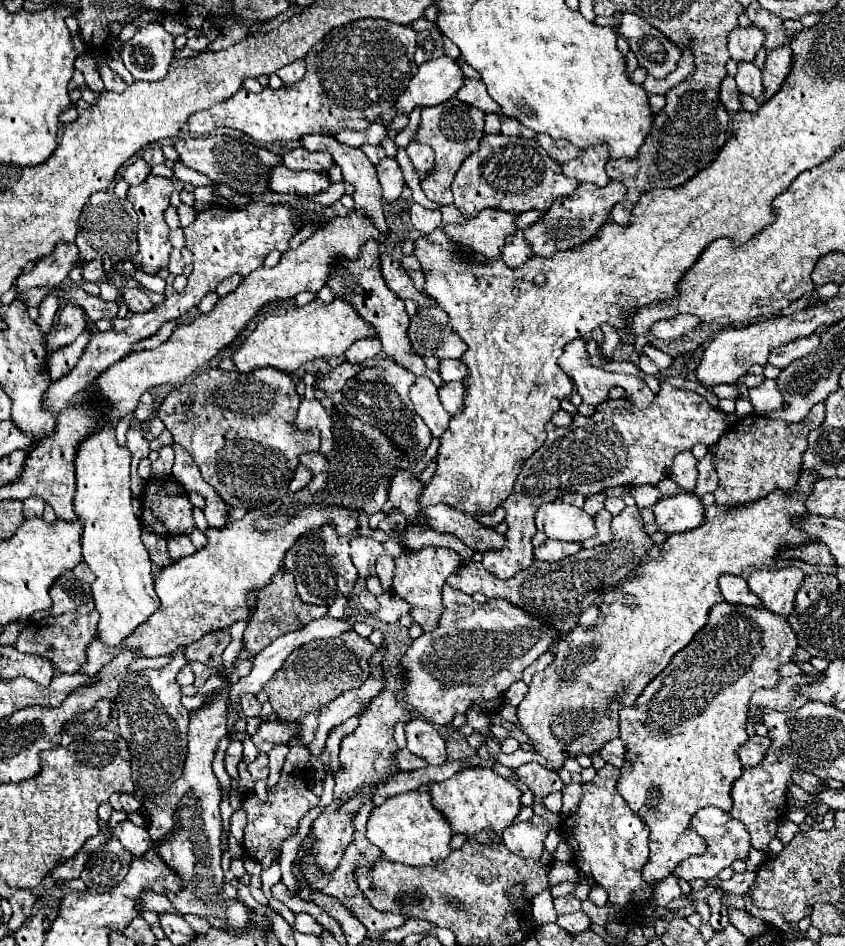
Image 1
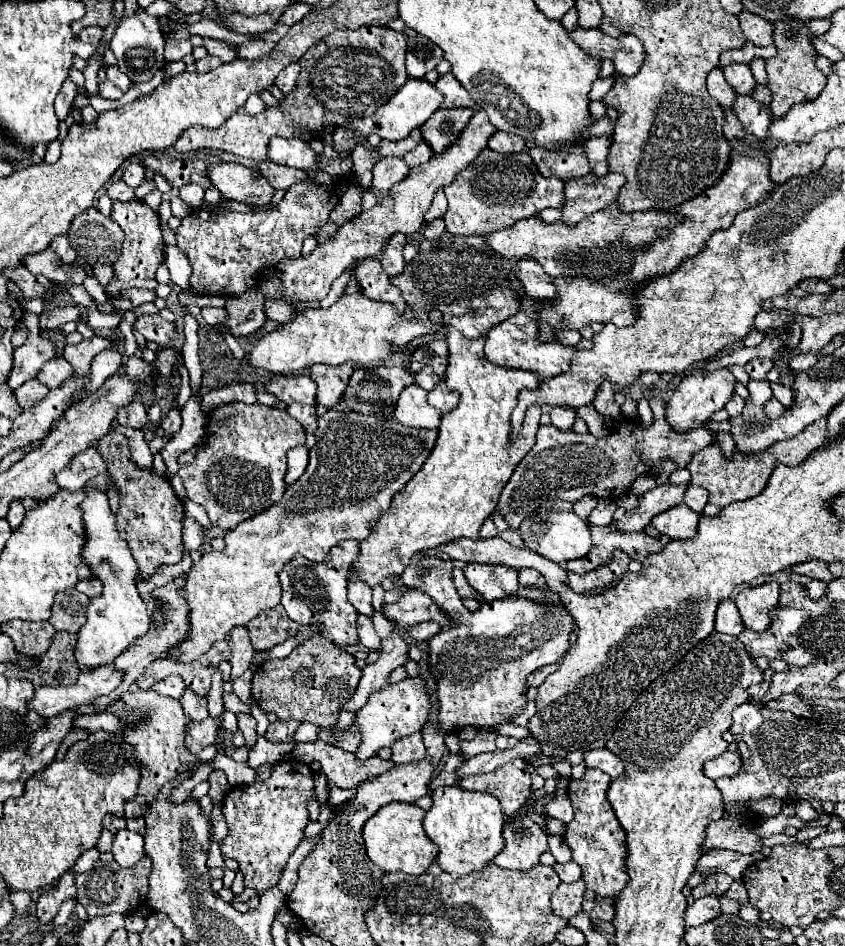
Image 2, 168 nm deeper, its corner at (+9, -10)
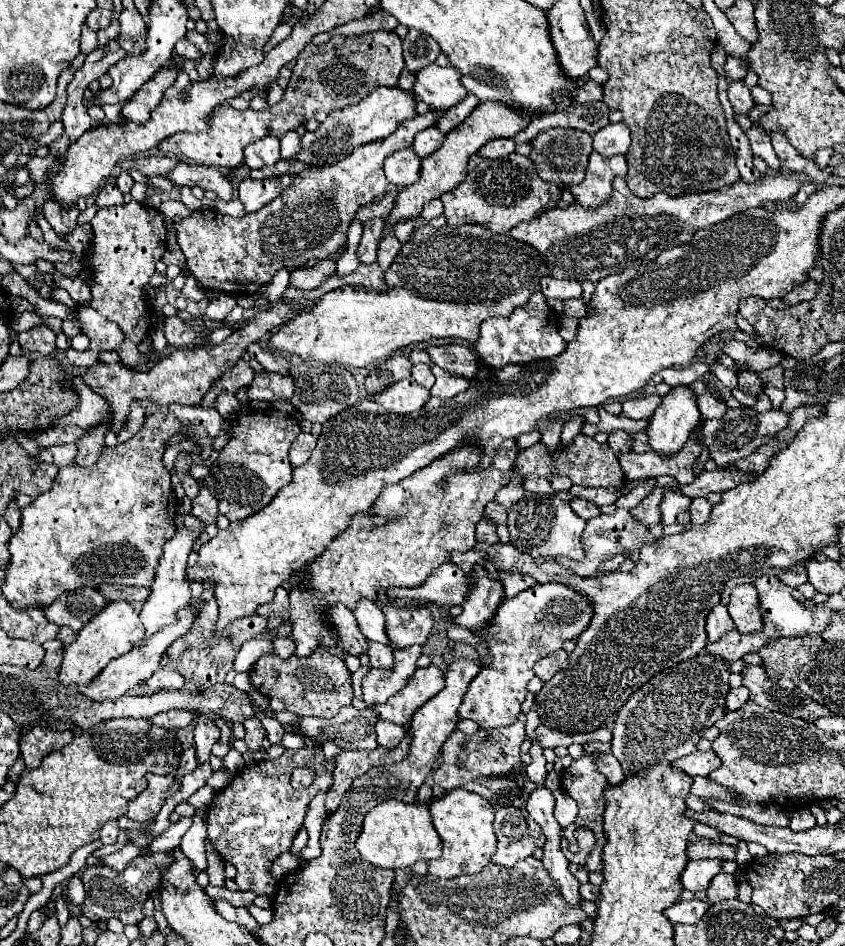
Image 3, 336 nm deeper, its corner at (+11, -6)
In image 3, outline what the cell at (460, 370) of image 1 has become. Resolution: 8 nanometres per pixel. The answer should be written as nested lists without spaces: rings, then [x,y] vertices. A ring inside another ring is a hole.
[[[415,364],[411,372],[413,372],[413,380],[415,380],[417,384],[421,384],[423,388],[431,388],[431,386],[433,386],[435,376],[433,376],[433,372],[431,372],[429,366],[425,366],[425,364]]]

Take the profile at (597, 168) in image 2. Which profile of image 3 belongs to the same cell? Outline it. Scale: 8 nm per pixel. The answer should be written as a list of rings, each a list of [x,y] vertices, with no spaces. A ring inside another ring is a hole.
[[[625,122],[607,124],[593,136],[593,148],[603,156],[625,154],[631,144],[631,130]]]

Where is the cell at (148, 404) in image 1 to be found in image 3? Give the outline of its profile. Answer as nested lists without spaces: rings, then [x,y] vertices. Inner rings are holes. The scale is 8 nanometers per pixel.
[[[131,404],[131,412],[129,412],[129,420],[127,420],[127,426],[123,428],[123,432],[117,434],[117,440],[119,442],[127,442],[129,438],[133,438],[145,424],[145,412],[143,412],[143,406],[141,404]]]

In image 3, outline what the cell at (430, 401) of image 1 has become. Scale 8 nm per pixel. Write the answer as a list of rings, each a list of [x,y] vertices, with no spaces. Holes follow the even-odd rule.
[[[411,378],[399,380],[399,384],[391,384],[387,390],[373,394],[373,402],[383,406],[385,410],[397,412],[397,414],[413,414],[429,400],[429,390],[415,384]]]

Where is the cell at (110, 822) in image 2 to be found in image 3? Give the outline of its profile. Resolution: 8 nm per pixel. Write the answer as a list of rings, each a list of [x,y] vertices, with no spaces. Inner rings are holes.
[[[111,820],[111,822],[107,822],[107,824],[103,826],[99,840],[101,840],[103,844],[115,844],[115,842],[117,842],[117,836],[119,836],[119,830],[117,830],[117,820]]]

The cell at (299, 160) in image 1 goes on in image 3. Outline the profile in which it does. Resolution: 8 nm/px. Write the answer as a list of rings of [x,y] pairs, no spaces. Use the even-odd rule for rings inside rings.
[[[283,174],[278,177],[265,178],[265,180],[251,180],[245,178],[239,184],[239,200],[245,206],[245,212],[257,212],[271,200],[275,200],[283,190],[293,182],[293,175]]]

